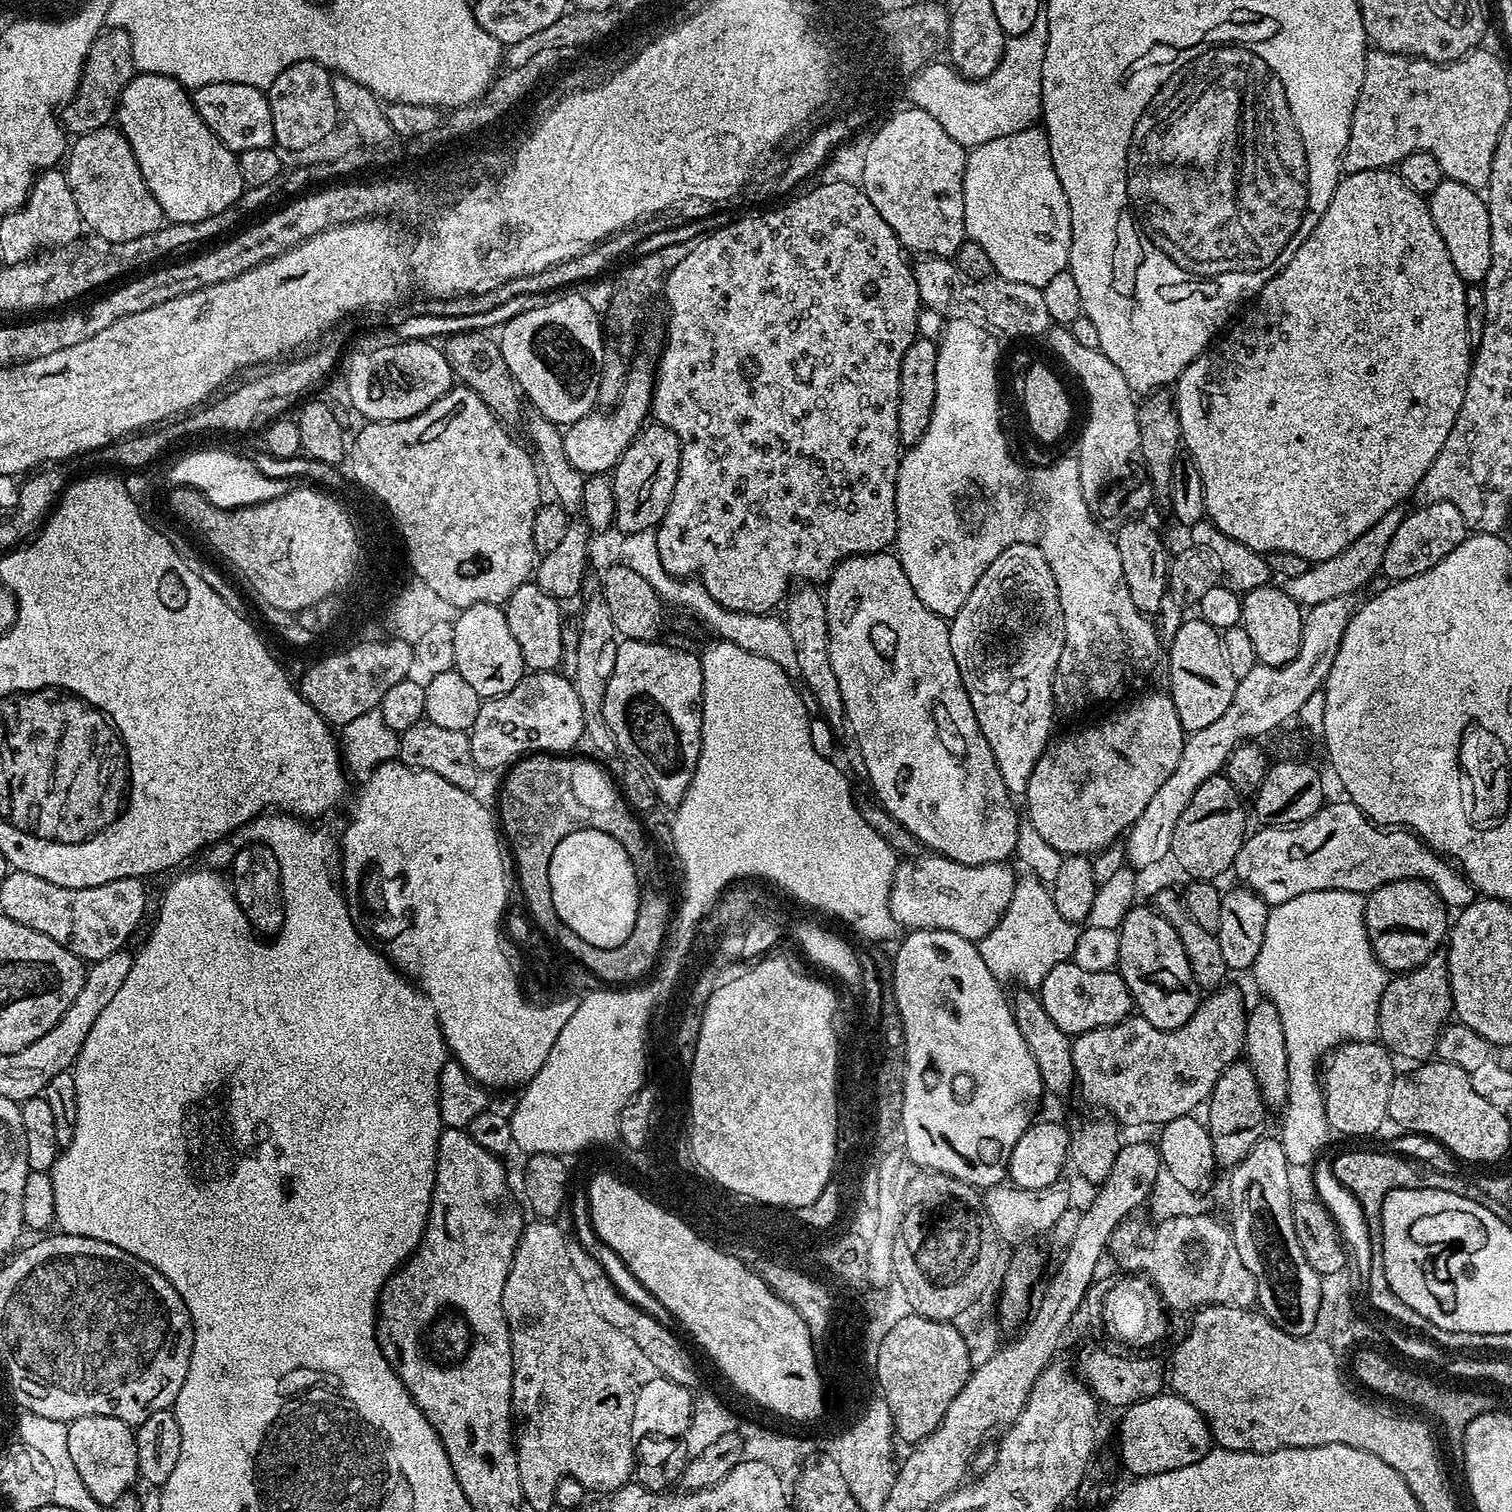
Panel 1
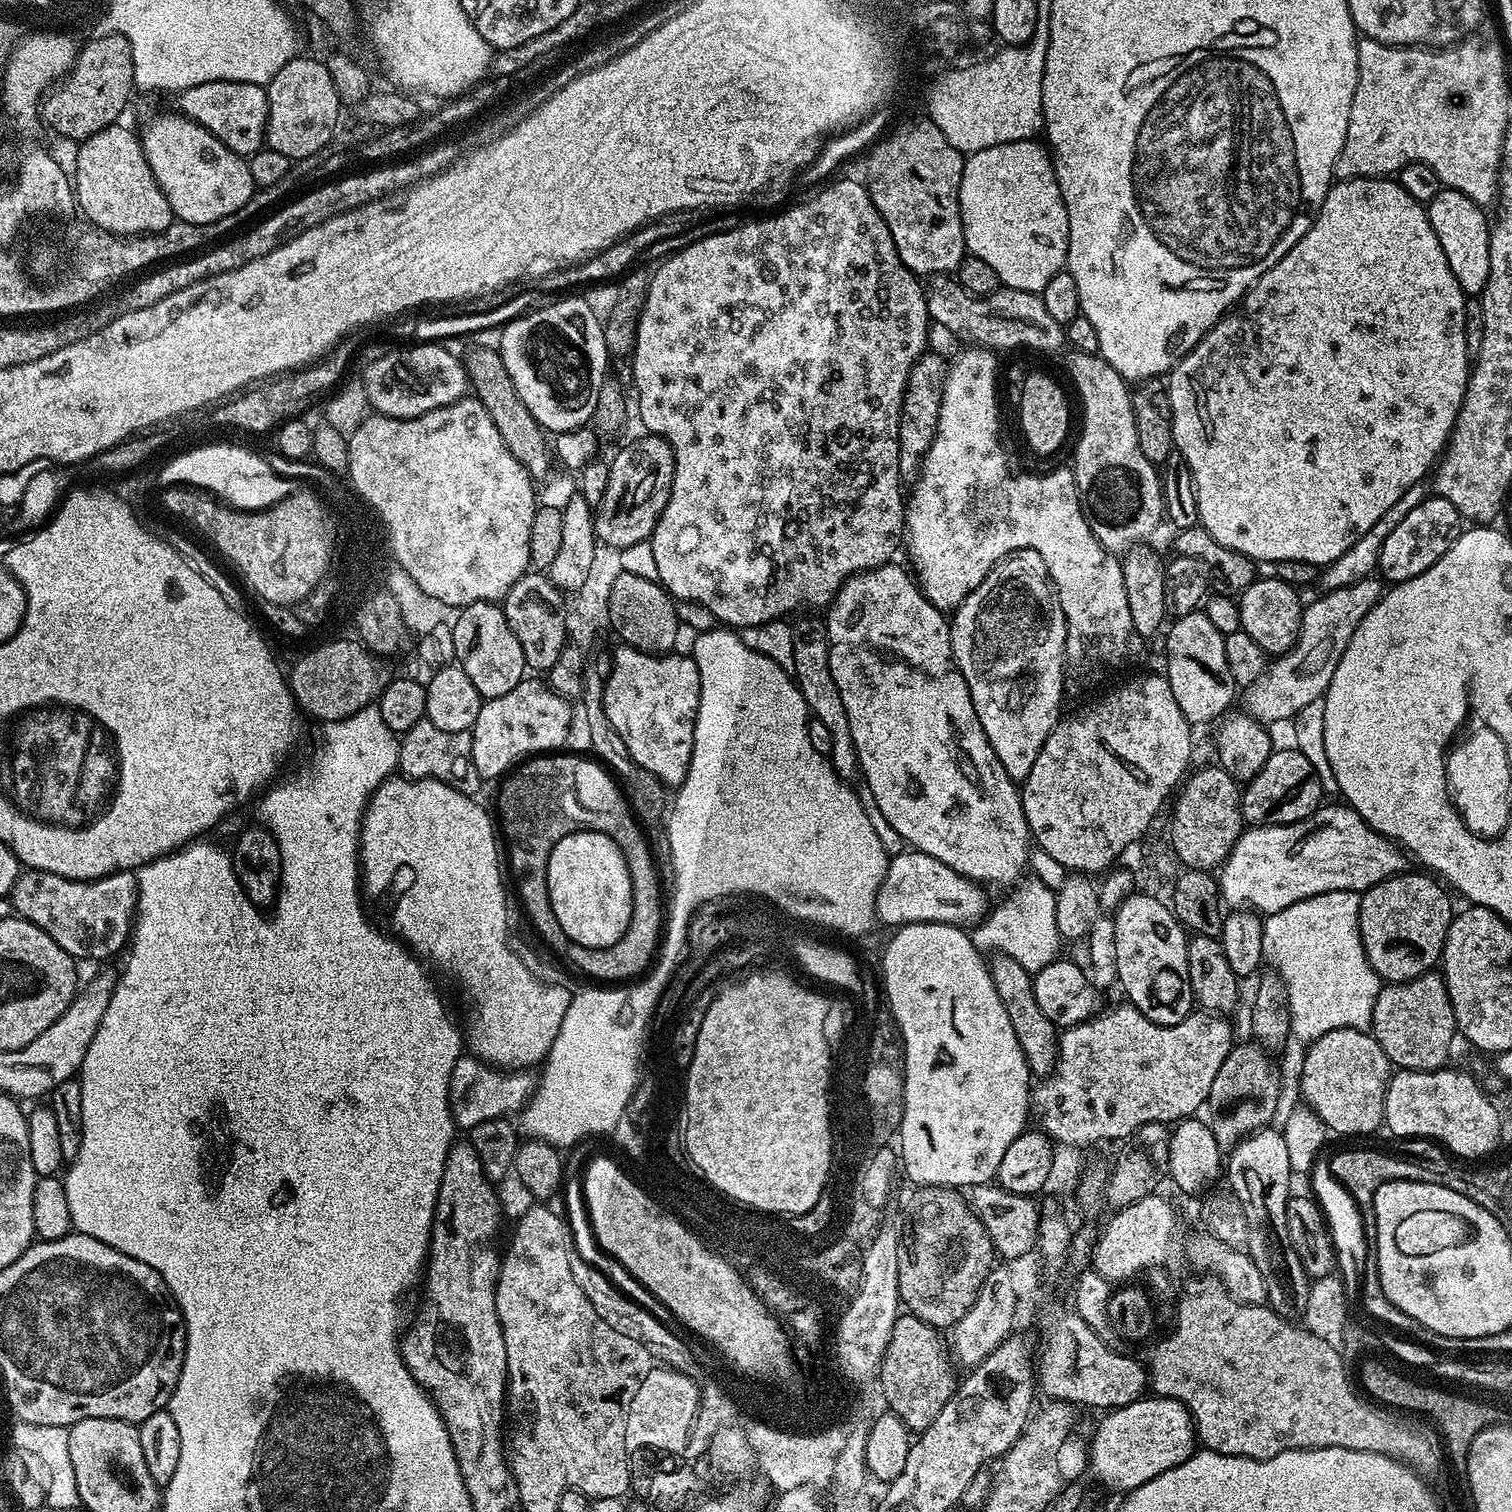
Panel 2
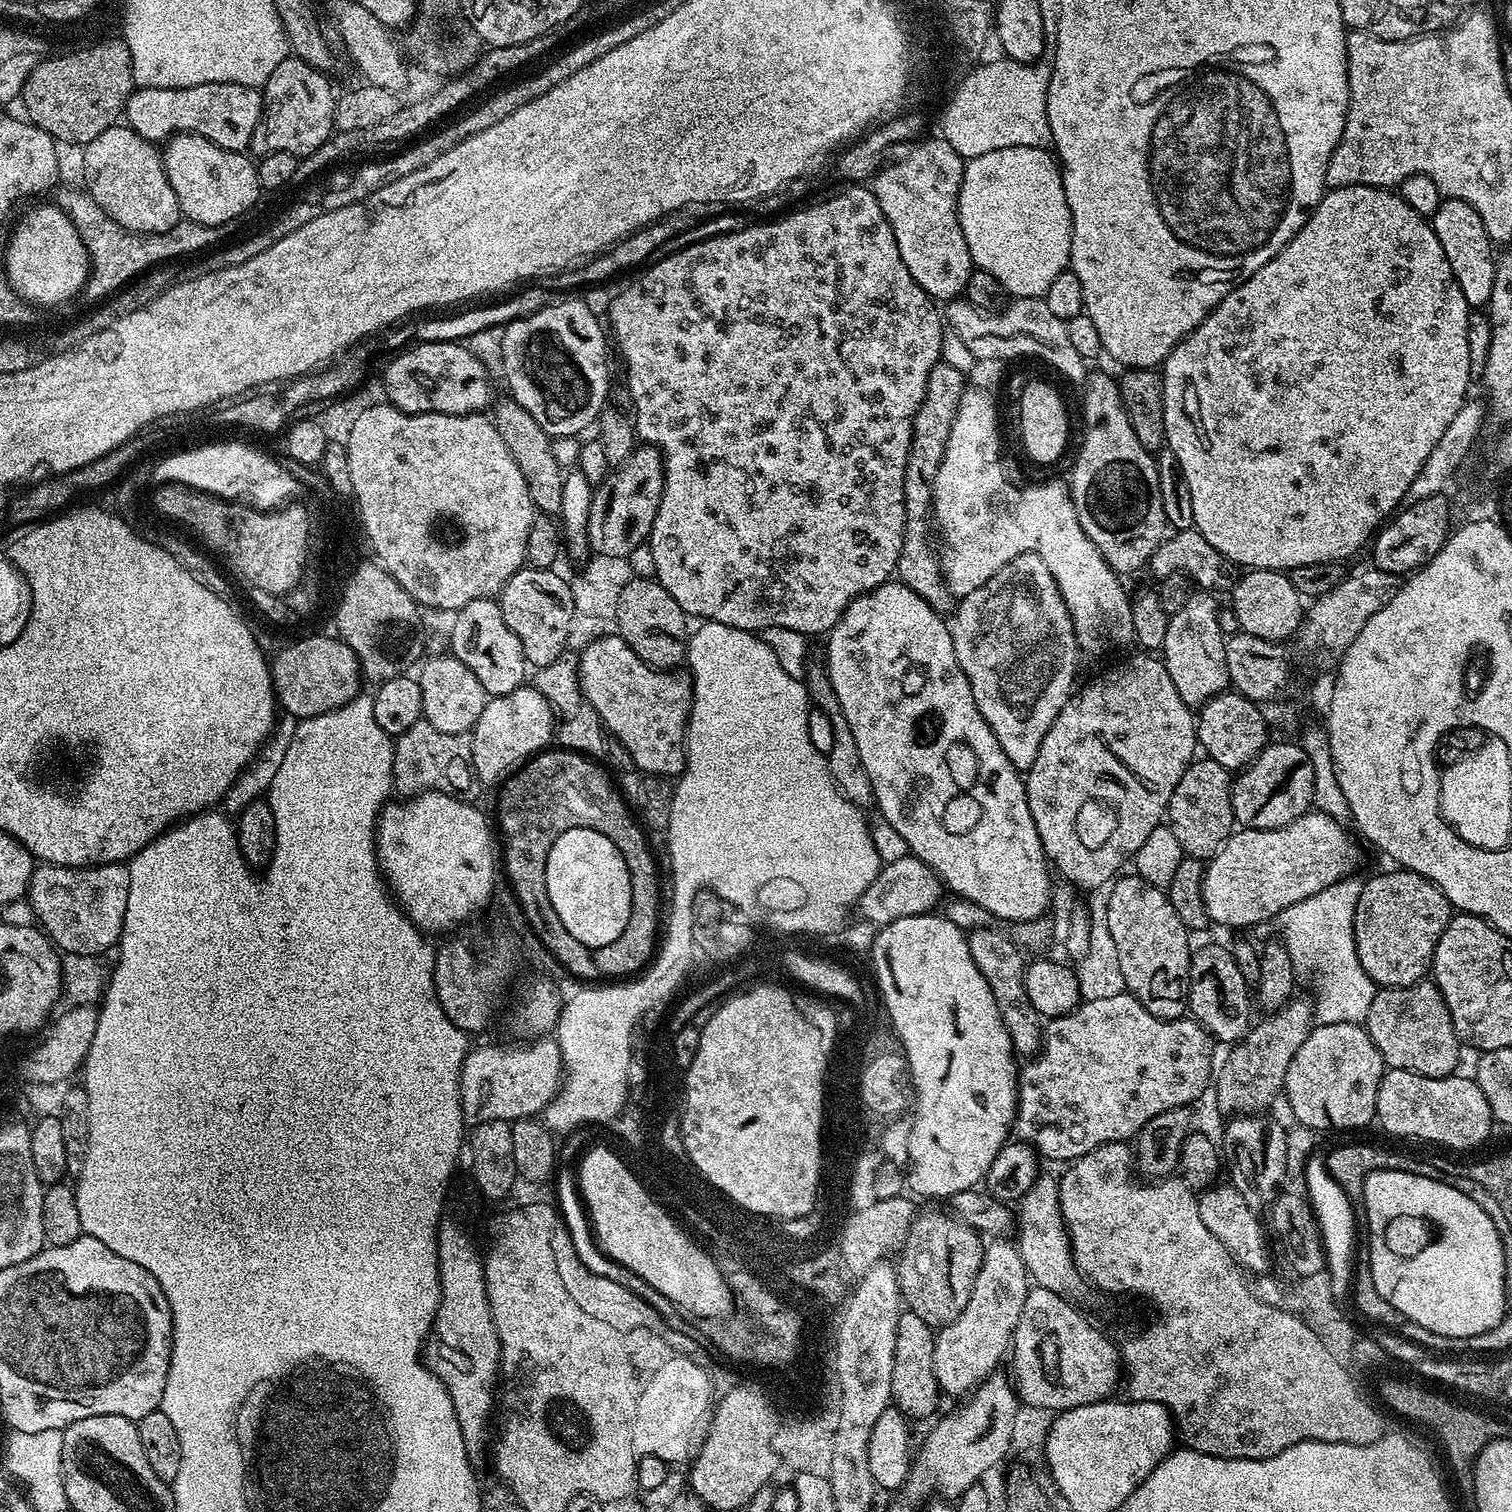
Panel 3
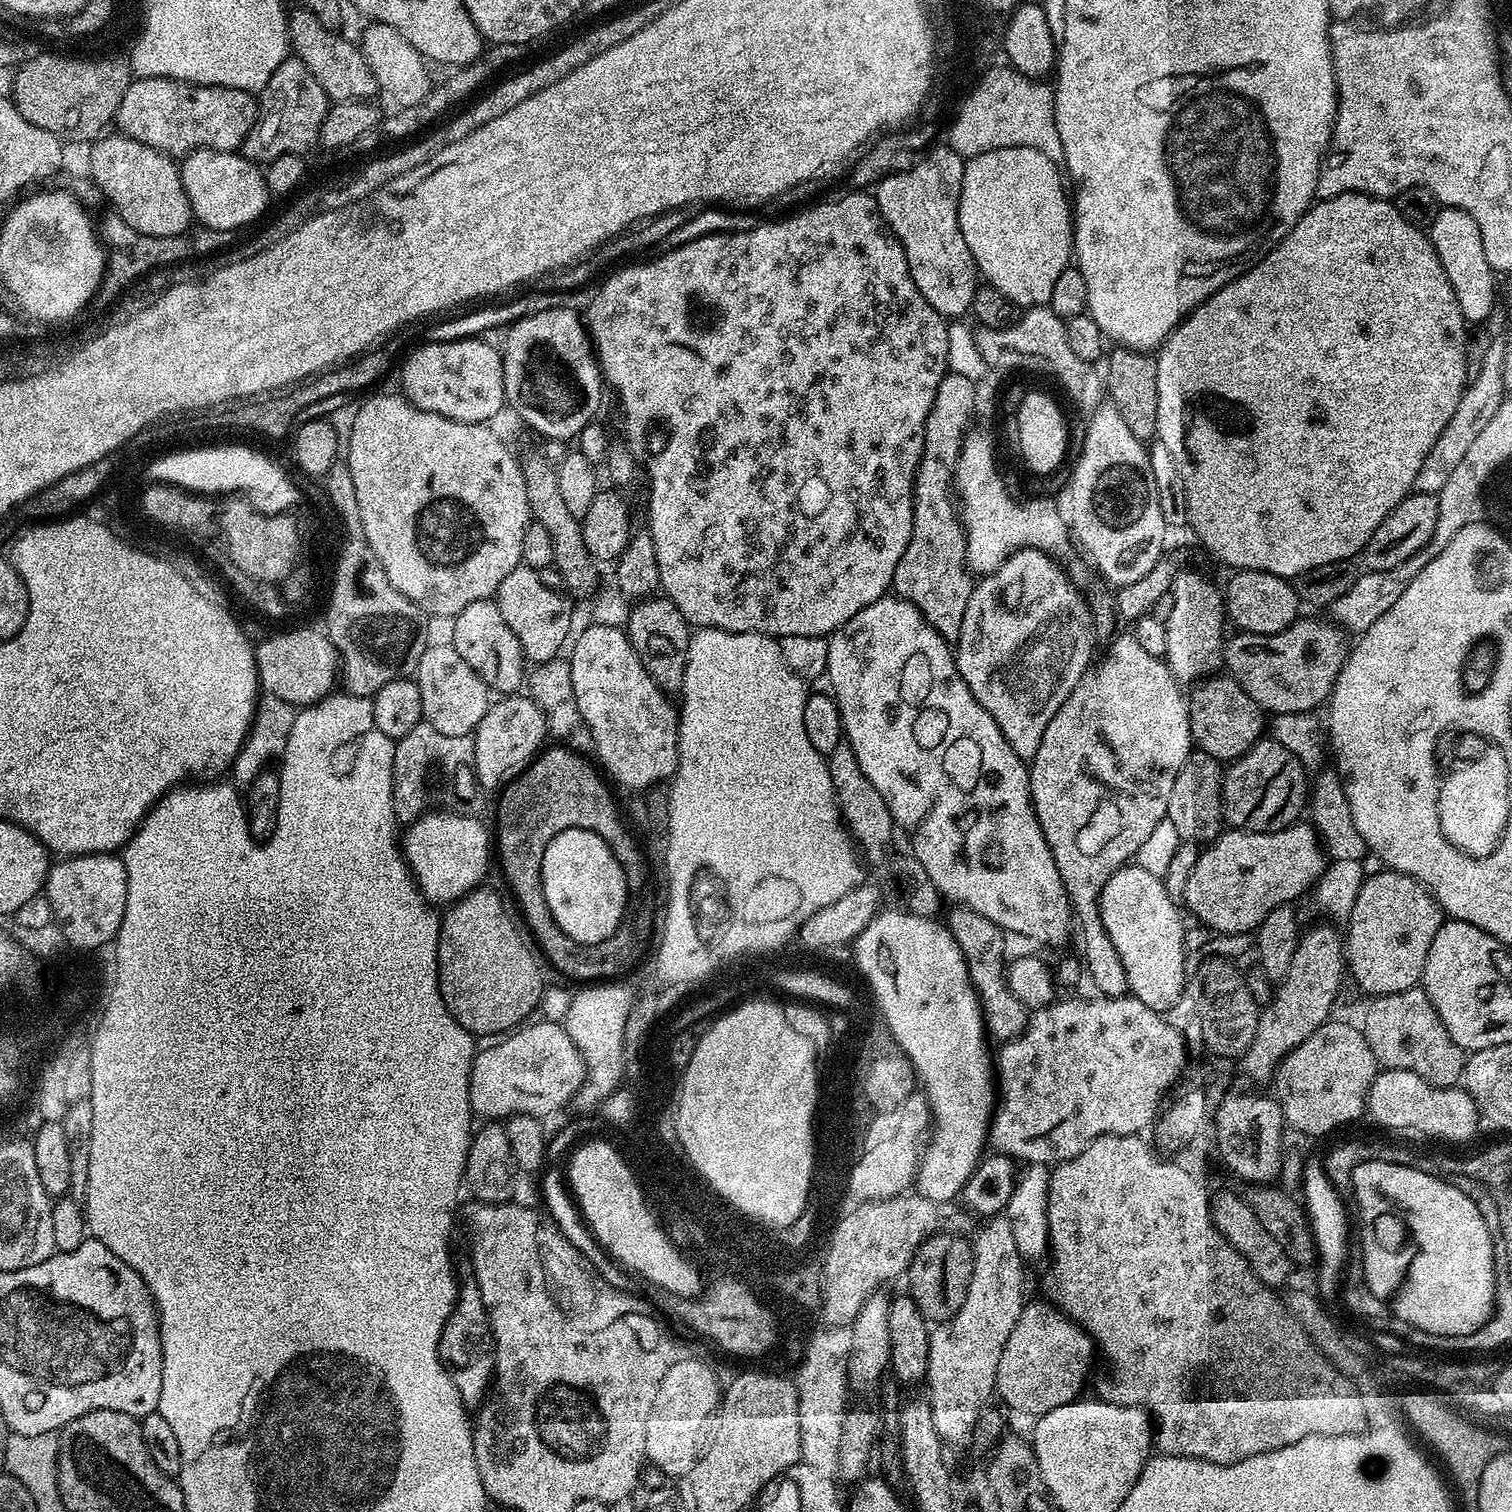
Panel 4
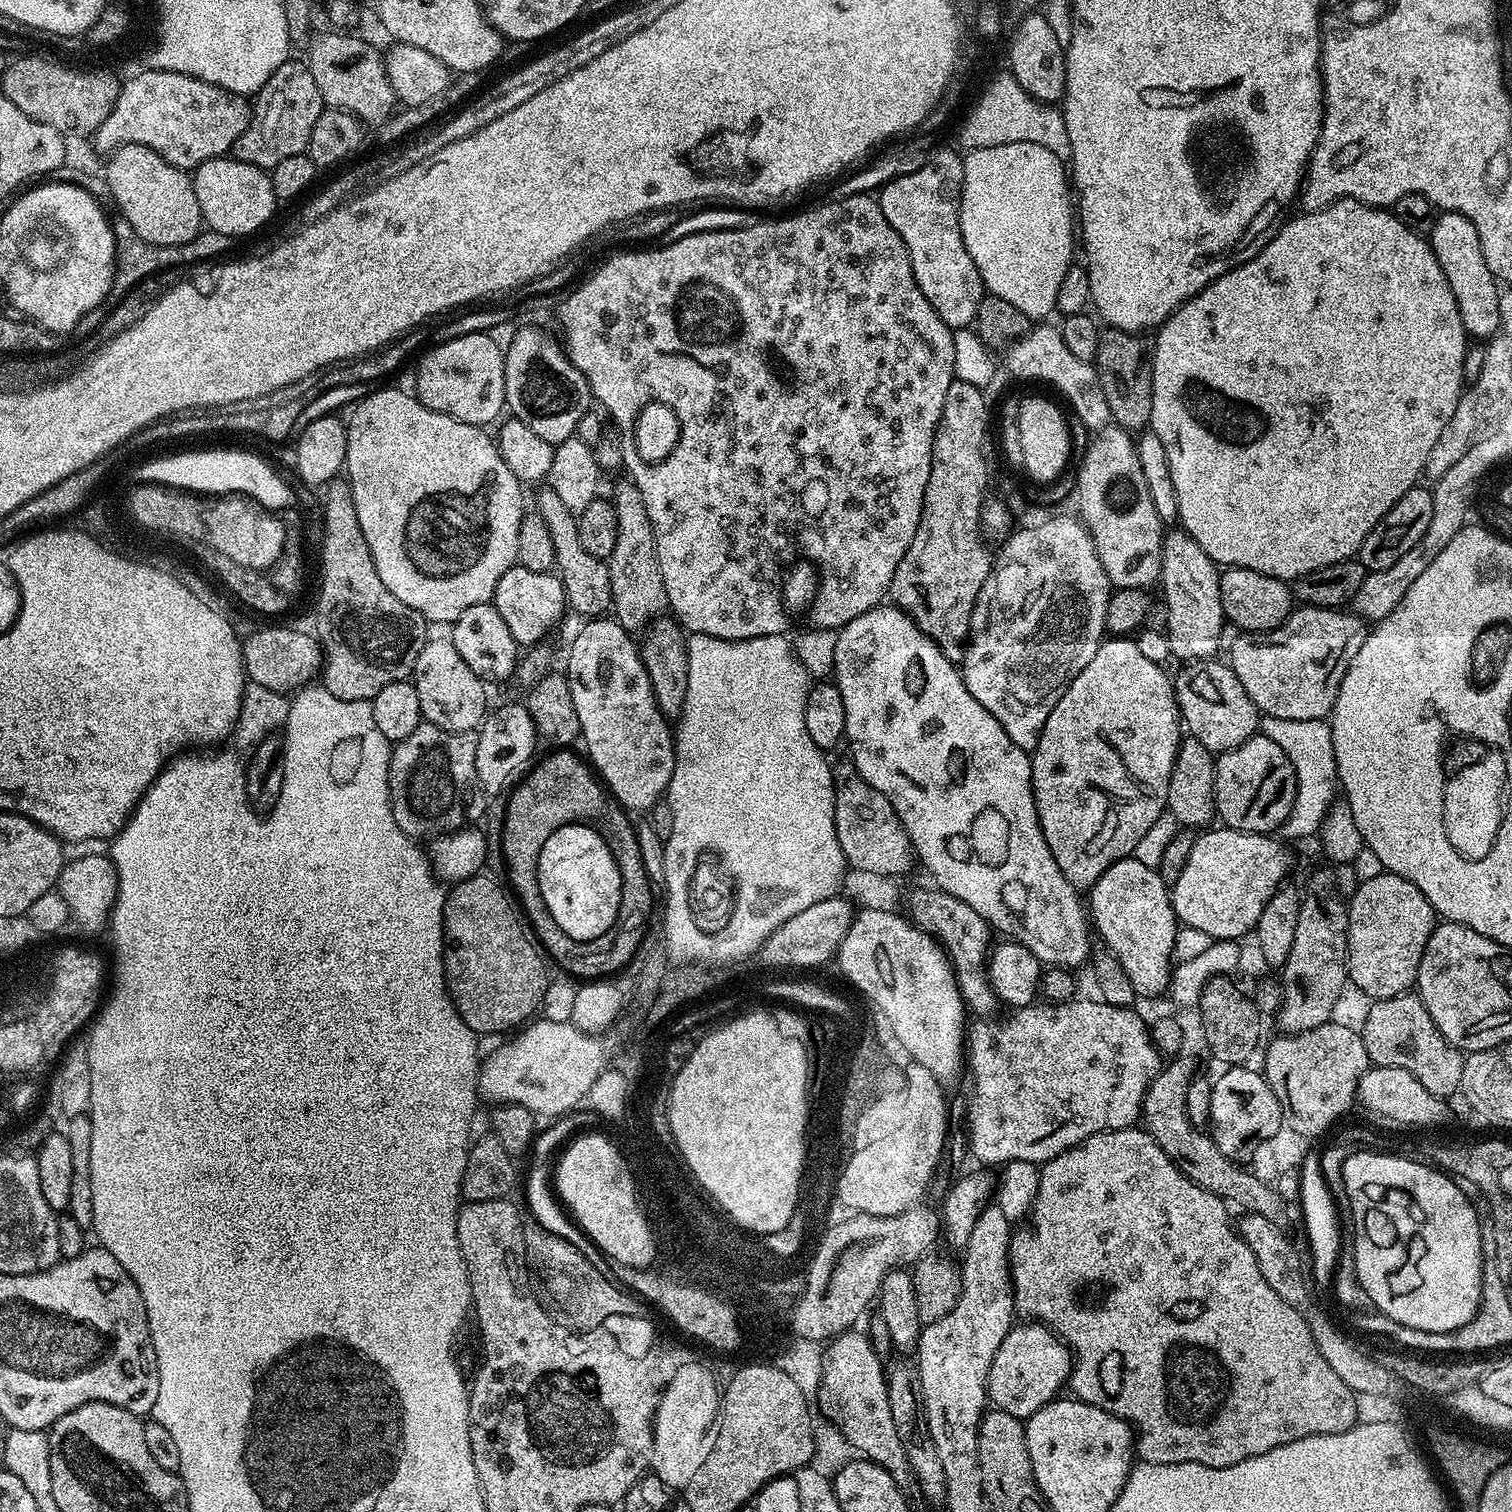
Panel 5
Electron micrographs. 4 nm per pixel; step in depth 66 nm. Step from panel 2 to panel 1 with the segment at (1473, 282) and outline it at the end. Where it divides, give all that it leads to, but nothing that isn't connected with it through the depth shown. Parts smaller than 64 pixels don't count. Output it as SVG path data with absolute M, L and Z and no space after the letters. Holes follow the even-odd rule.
M1441 179L1440 184L1427 197L1428 209L1434 218L1434 226L1438 226L1438 234L1442 234L1442 242L1446 242L1446 251L1450 254L1450 262L1454 262L1454 270L1462 277L1465 285L1479 285L1490 270L1490 214L1485 197L1479 191L1466 186L1457 180Z

